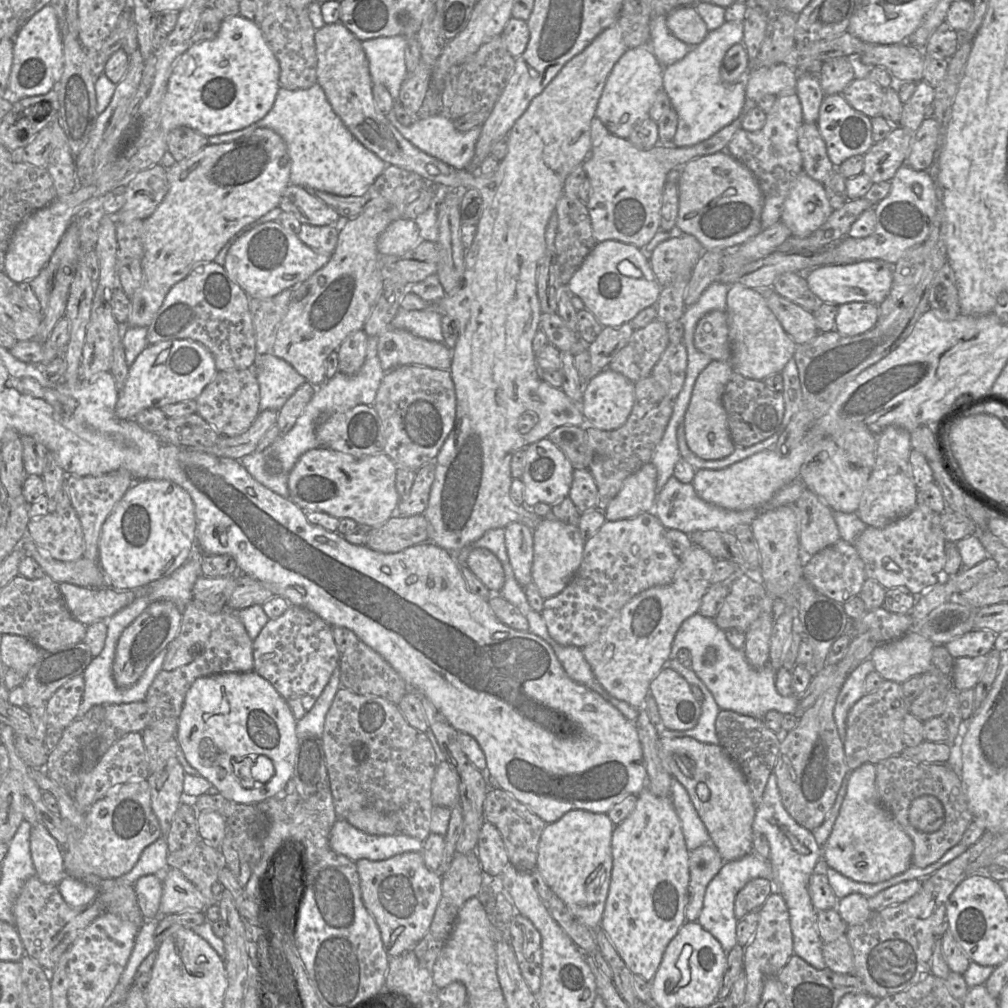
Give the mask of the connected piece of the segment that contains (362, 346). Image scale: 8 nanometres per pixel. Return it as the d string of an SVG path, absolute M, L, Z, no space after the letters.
M363 330L349 334L339 346L338 371L345 375L355 375L364 364L368 335Z

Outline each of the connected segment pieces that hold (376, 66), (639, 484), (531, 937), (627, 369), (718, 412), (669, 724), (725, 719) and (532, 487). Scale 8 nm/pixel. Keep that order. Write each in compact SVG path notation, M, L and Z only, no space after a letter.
M403 36L377 37L362 41L373 84L384 85L394 102L407 75L406 39Z
M649 462L625 479L621 490L605 509L605 519L611 522L651 512L658 496L656 486L657 469Z
M519 913L511 918L508 930L521 974L530 990L537 995L542 971L541 935L528 918Z
M655 319L634 331L627 345L617 353L608 368L636 383L651 376L669 344L668 324Z
M713 360L699 374L693 387L683 425L688 447L696 456L704 460L726 458L736 448L730 436L727 414L722 401L725 386L733 371L730 362Z
M664 667L649 686L661 718L661 727L669 730L694 728L701 714L701 705L694 697L690 684L679 673Z
M720 710L715 722L719 745L742 770L751 792L755 808L762 799L770 773L774 770L780 742L763 719L742 715L731 710Z
M543 438L525 448L525 465L521 481L524 484L523 505L531 509L537 503L551 507L568 497L574 468L564 453L549 439Z

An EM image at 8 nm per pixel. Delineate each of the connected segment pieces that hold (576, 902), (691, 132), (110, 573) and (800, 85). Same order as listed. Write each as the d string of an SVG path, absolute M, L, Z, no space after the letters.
M572 810L558 821L546 824L538 844L536 869L550 890L565 903L574 917L591 930L601 927L612 874L612 834L614 827L615 825L607 814Z
M725 21L719 28L709 31L705 39L693 47L680 61L664 67L663 89L667 93L672 108L678 115L678 125L672 145L688 147L703 142L733 122L741 113L745 103L745 78L736 83L726 83L720 75L720 67L726 52L734 44L743 42L743 21Z
M140 480L124 494L107 517L99 539L98 563L109 587L119 591L142 590L150 583L171 575L189 558L196 542L195 506L190 494L169 480Z
M799 73L795 92L801 103L804 122L817 123L820 105L825 97L819 76Z

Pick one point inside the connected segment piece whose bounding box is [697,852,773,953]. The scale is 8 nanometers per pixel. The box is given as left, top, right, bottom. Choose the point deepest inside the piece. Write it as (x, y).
(717, 916)

